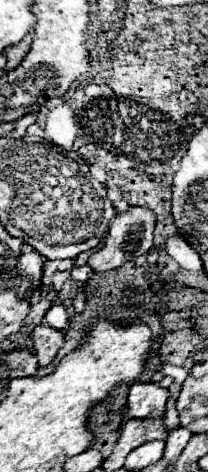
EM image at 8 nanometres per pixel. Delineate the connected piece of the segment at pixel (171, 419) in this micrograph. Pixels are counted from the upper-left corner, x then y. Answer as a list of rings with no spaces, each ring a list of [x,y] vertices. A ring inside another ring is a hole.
[[[171,397],[171,399],[169,399],[169,403],[167,403],[165,423],[167,423],[167,431],[171,431],[173,427],[177,427],[177,425],[179,425],[179,421],[177,421],[177,411],[175,411],[175,397]]]

